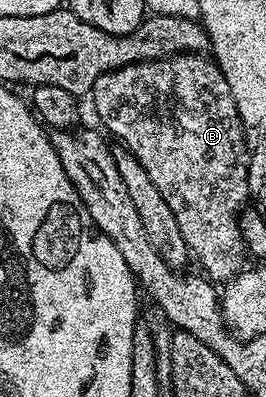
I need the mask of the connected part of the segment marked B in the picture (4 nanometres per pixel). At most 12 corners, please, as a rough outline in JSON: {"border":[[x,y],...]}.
{"border":[[215,60],[102,74],[90,101],[213,282],[240,273],[250,141]]}

